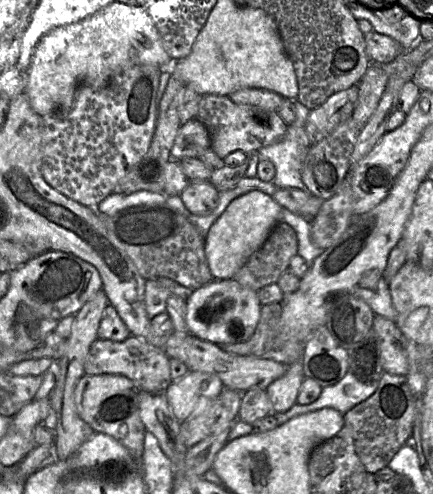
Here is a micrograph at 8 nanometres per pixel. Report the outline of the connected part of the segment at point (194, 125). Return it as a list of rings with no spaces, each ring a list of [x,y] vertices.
[[[196,117],[181,123],[174,139],[170,156],[181,160],[184,157],[197,157],[210,147],[210,136],[205,125]]]

